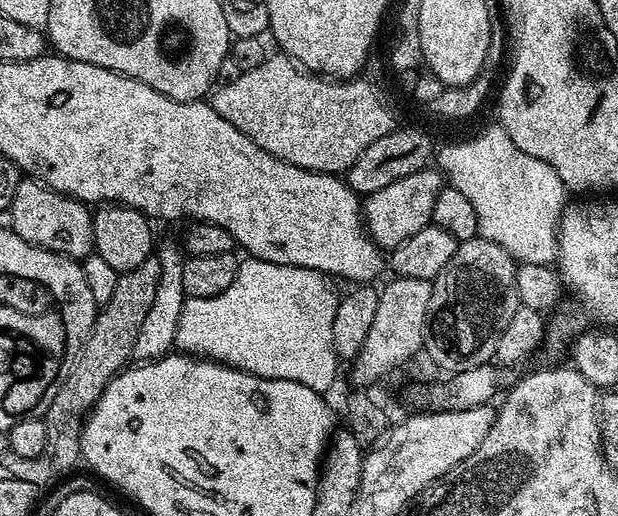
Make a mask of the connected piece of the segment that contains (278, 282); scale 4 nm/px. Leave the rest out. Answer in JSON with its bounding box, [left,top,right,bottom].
[175,258,341,393]

